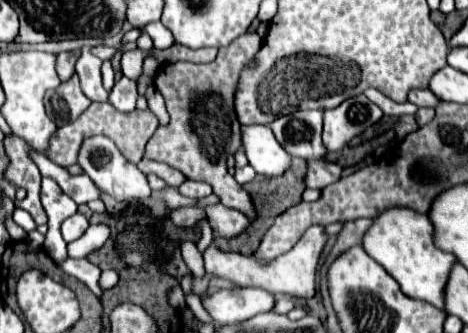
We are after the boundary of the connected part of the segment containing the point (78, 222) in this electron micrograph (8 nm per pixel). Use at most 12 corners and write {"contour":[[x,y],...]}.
{"contour":[[74,214],[62,222],[64,242],[78,240],[88,230],[88,220]]}

